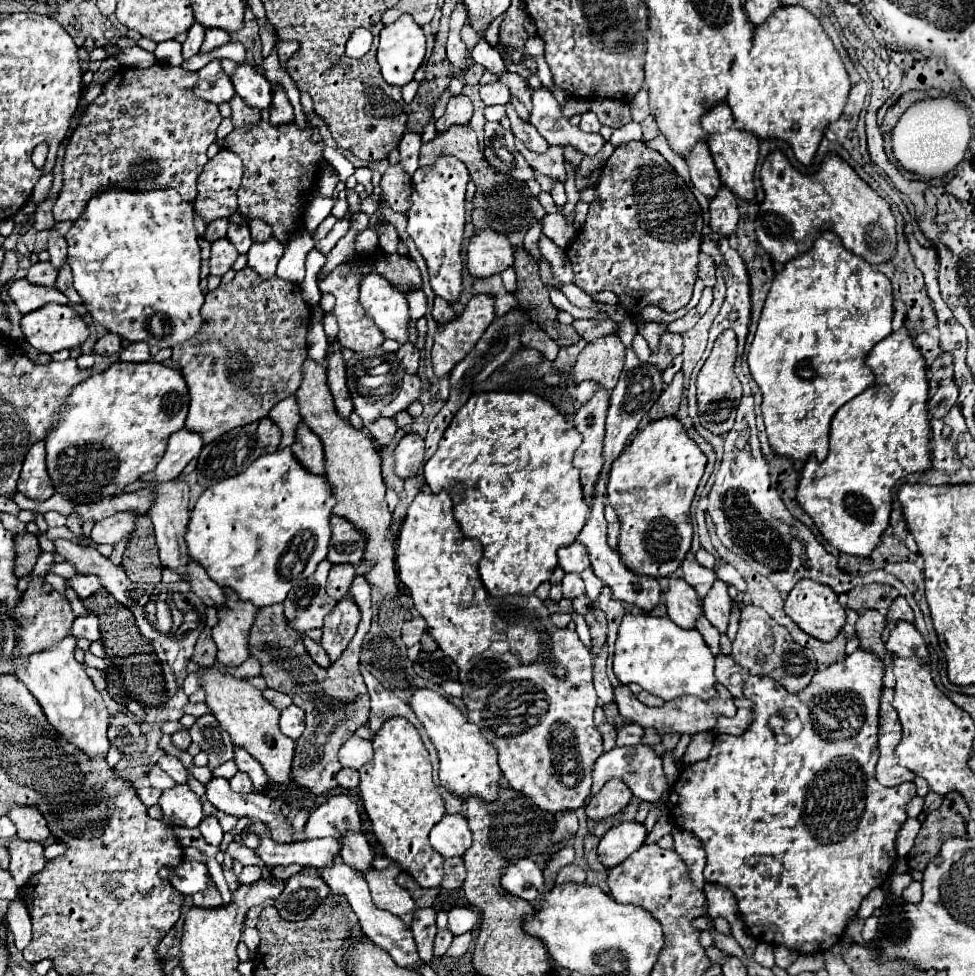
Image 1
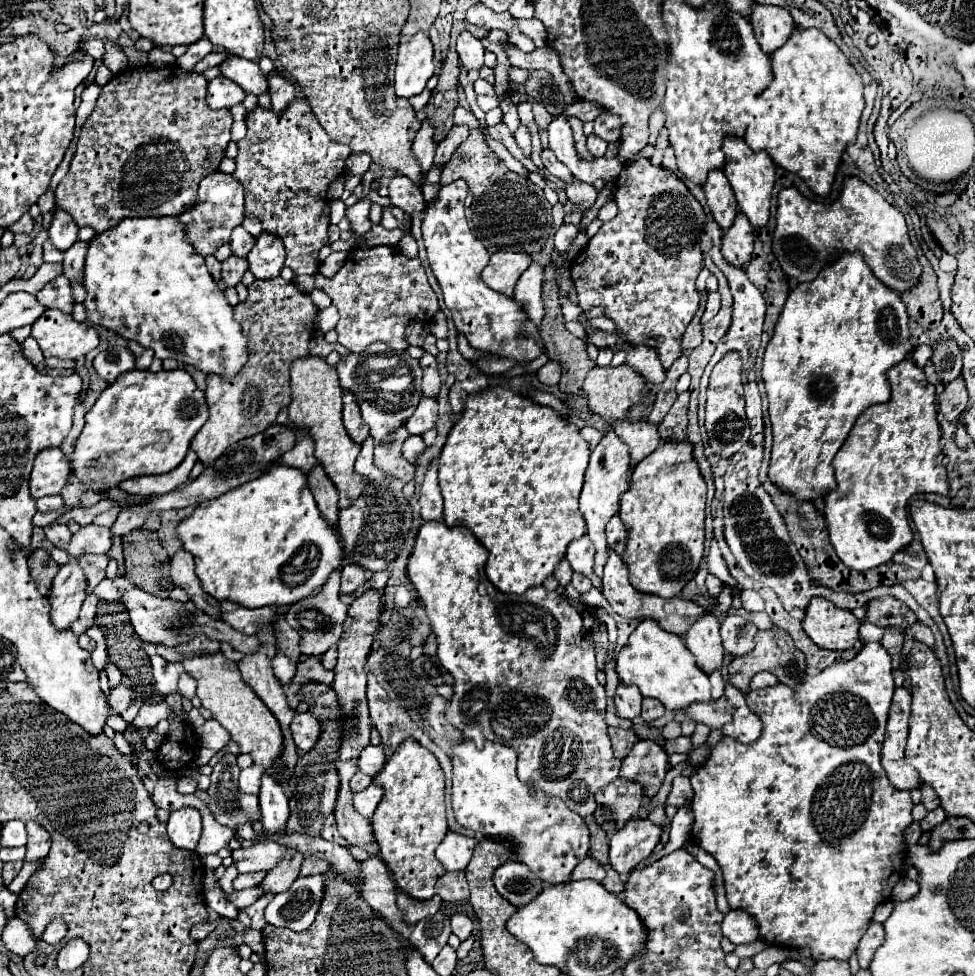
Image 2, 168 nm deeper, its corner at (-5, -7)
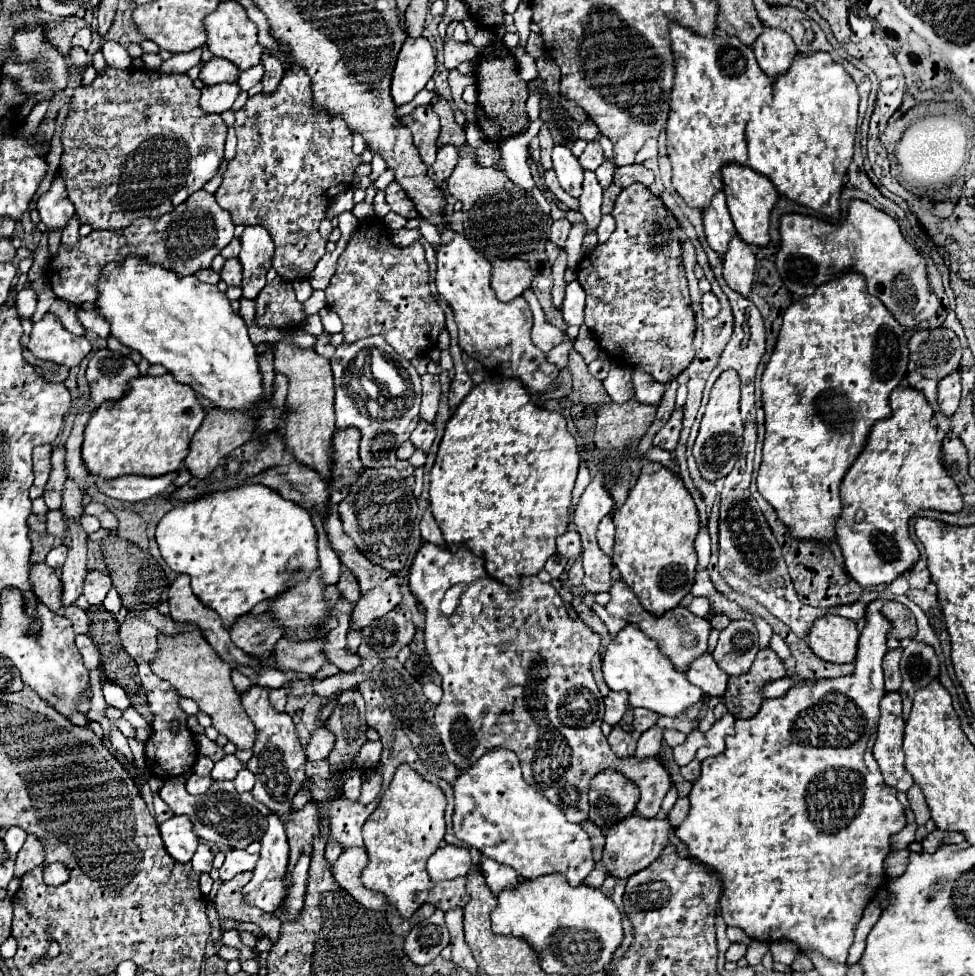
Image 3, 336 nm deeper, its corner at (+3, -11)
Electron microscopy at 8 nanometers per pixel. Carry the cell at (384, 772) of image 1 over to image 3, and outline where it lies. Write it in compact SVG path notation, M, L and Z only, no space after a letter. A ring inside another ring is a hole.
M402 762L396 768L378 808L364 822L362 834L370 862L362 870L360 878L368 888L382 892L404 918L412 916L426 902L428 888L432 886L426 872L426 860L444 840L444 808L446 798L440 786L426 782L414 768L410 768L410 764Z

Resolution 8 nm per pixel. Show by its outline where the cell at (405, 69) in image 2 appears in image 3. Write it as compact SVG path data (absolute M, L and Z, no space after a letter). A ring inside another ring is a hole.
M406 38L396 60L392 76L392 98L394 104L410 102L432 78L436 70L436 56L430 42L420 38Z

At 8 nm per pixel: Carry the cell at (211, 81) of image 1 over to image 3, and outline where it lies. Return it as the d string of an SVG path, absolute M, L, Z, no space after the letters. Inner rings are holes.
M224 82L224 84L218 84L218 86L204 86L202 96L200 96L200 108L204 112L222 114L222 112L232 108L238 94L240 94L238 84Z

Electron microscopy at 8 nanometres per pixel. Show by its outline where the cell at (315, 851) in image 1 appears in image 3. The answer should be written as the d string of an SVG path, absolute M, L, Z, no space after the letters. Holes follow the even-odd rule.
M228 850L226 860L224 860L222 868L220 868L220 878L230 880L240 872L254 870L258 858L260 858L258 854L248 854L246 850Z

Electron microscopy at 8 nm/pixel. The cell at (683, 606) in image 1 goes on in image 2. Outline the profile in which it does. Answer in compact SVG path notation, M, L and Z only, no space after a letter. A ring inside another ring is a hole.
M706 612L698 622L694 622L684 636L688 650L698 660L698 668L706 674L722 668L724 648L720 640L720 622L712 612Z

